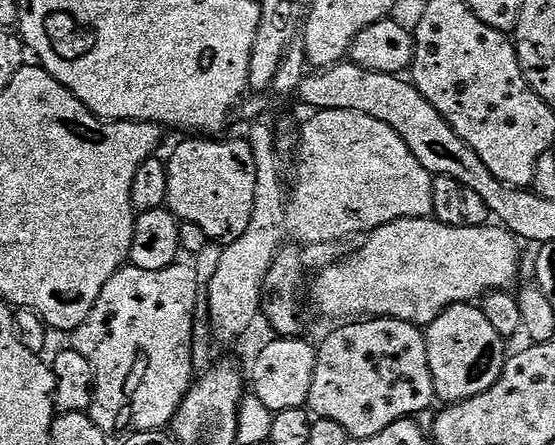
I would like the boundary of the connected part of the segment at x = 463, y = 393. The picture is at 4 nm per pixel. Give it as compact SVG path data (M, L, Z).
M473 302L457 303L425 328L428 369L432 369L434 394L443 404L459 403L476 397L500 377L508 358L507 340L484 317L481 306Z

